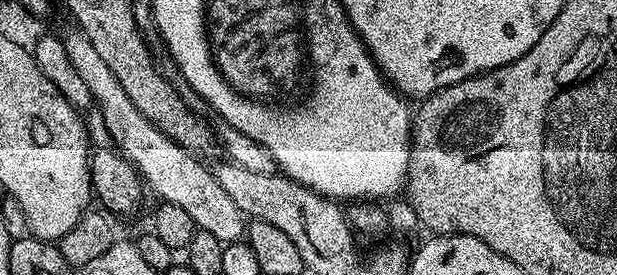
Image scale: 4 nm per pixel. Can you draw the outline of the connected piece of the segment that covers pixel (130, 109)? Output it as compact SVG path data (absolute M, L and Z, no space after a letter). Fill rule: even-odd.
M72 29L68 35L64 34L62 36L63 44L65 45L65 53L69 53L69 61L73 61L73 69L77 69L77 73L81 77L81 81L85 81L89 85L89 89L91 90L91 98L93 100L94 106L99 110L101 116L104 117L105 127L114 143L114 146L118 148L120 154L123 155L133 167L138 171L139 175L144 179L144 182L159 195L159 199L163 200L164 202L180 205L181 209L185 210L185 213L192 217L195 226L198 230L202 230L205 232L209 232L213 234L213 237L217 237L224 245L228 243L238 242L246 232L246 220L245 217L239 209L237 209L237 205L234 204L232 200L229 198L229 193L225 192L225 189L221 188L221 185L218 184L217 179L213 177L211 171L205 166L203 167L200 163L202 163L198 158L190 155L190 152L184 150L183 147L179 147L172 141L172 139L167 136L165 133L161 133L157 130L151 122L146 119L141 113L141 109L137 109L137 105L133 105L133 101L129 101L129 96L126 95L125 89L121 89L121 81L117 81L117 77L113 77L113 72L110 71L109 65L105 65L105 60L101 58L100 55L97 53L97 49L93 49L93 45L89 41L89 37L85 37L85 33L78 29Z

